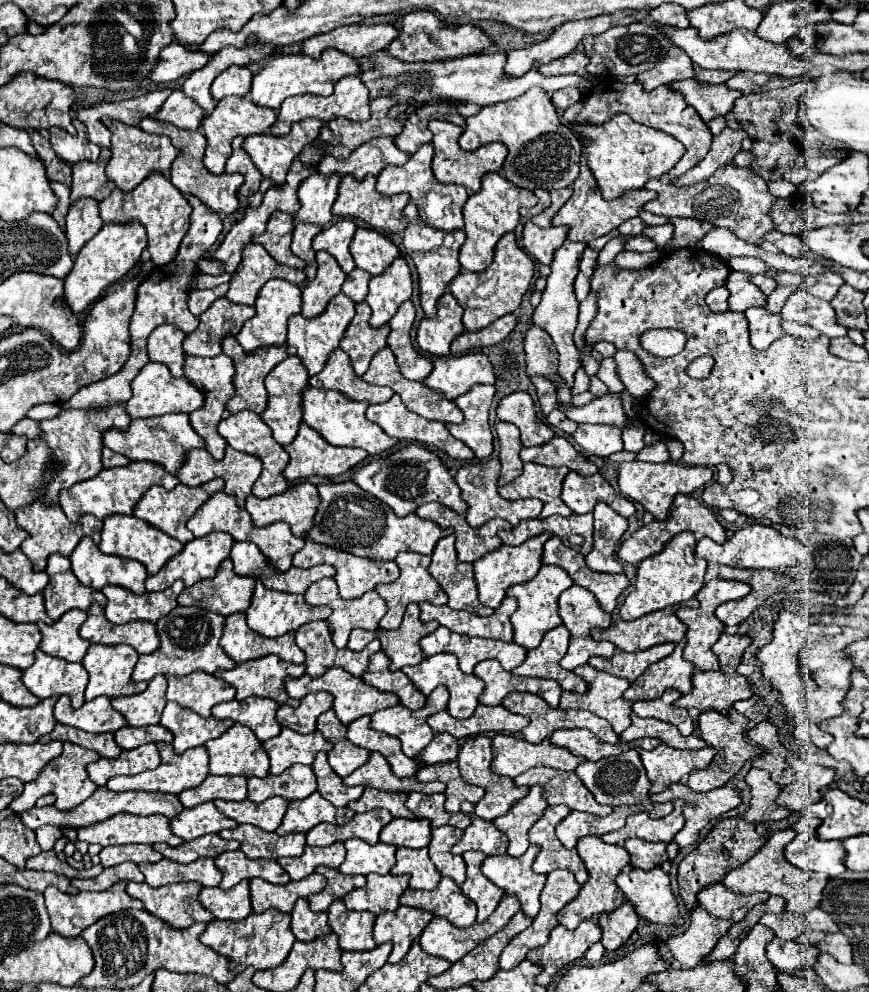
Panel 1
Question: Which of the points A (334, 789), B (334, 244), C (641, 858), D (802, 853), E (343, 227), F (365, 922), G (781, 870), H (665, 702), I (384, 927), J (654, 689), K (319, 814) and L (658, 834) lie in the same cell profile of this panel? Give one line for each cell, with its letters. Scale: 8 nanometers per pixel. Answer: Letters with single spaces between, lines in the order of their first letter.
A
B E
C
D
F
G
H
I
J
K
L

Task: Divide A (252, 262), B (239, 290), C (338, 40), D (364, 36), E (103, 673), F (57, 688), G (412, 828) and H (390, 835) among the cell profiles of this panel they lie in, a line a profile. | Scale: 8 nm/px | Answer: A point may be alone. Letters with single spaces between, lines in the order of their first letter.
A B
C D
E
F
G H

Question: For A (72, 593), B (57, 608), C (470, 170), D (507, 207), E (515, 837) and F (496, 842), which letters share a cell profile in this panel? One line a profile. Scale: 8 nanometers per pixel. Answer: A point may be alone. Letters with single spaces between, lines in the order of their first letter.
A B
C
D
E
F

